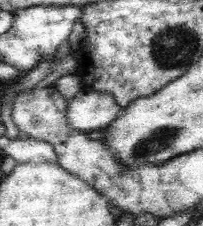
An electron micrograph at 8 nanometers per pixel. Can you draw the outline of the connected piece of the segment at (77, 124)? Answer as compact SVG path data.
M83 87L68 101L67 126L80 132L95 133L113 123L120 111L114 95Z

